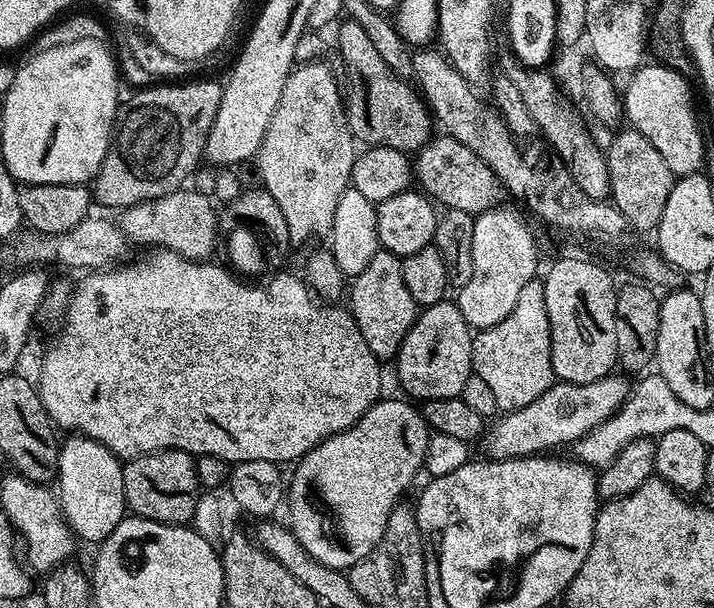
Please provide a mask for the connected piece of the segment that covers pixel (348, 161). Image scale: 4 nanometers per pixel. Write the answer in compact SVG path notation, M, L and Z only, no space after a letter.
M300 62L293 67L254 160L260 167L259 183L278 202L296 246L331 237L334 210L338 210L338 198L352 183L358 155L358 141L348 128L337 73L335 76L320 63L324 62Z

